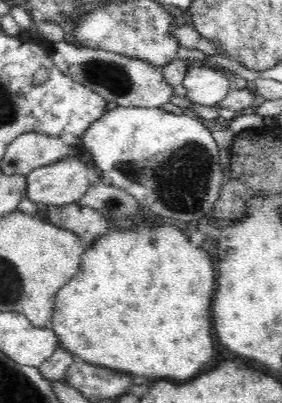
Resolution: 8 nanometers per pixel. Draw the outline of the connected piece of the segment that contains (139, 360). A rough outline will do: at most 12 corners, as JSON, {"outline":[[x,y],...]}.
{"outline":[[176,226],[101,235],[51,329],[85,363],[193,380],[215,267]]}

